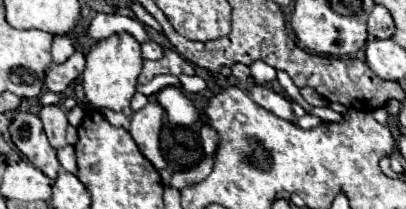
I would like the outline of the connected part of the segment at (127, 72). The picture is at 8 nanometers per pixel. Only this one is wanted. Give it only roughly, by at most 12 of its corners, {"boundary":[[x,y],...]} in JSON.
{"boundary":[[130,34],[94,44],[82,72],[96,108],[128,112],[142,68]]}

